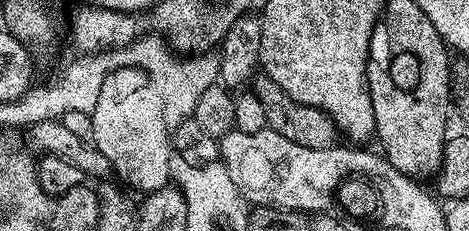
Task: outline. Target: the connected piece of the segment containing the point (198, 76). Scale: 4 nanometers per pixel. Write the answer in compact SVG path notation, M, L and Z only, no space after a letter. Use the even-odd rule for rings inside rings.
M142 35L132 41L130 45L117 49L117 57L113 57L113 61L109 61L109 65L117 65L117 61L121 61L121 68L133 66L136 69L144 70L153 83L161 81L161 89L159 85L160 112L165 117L167 125L172 127L192 118L195 107L199 103L200 97L203 96L203 91L207 91L207 87L218 84L220 59L218 54L213 51L193 55L188 59L178 59L171 52L164 36L149 36Z

